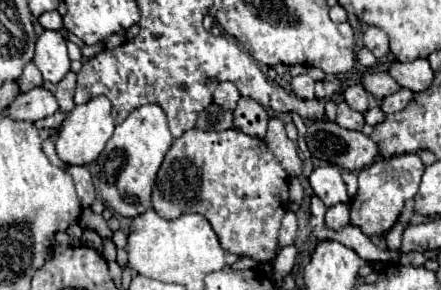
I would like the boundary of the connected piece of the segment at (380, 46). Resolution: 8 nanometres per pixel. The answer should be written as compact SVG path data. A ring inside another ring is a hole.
M370 26L366 32L364 32L364 46L376 56L376 58L382 58L384 54L388 54L388 36L384 30L376 28L376 26Z

